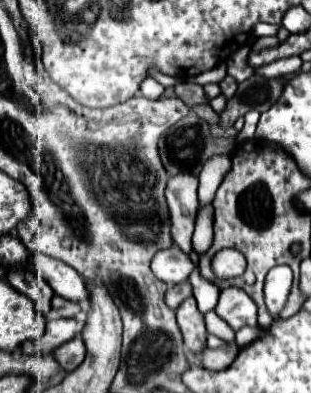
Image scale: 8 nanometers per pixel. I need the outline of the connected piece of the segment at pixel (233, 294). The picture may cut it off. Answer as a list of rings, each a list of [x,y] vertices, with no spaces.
[[[227,287],[227,289],[223,289],[215,311],[235,331],[241,329],[241,327],[245,327],[245,325],[251,325],[251,327],[257,325],[257,305],[239,287]]]

